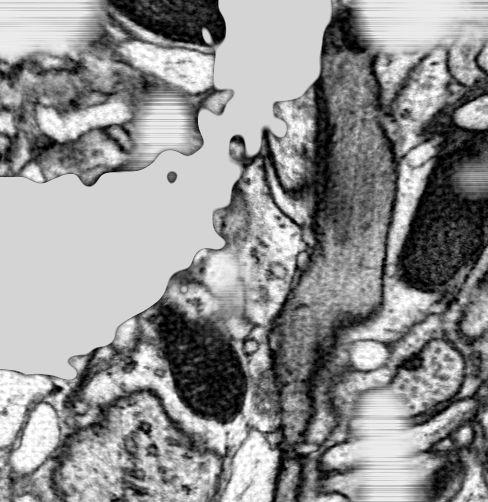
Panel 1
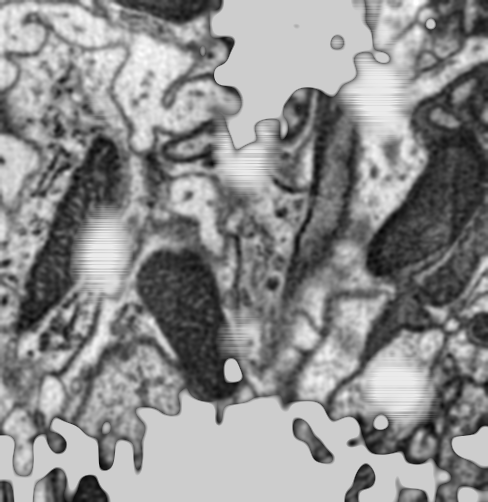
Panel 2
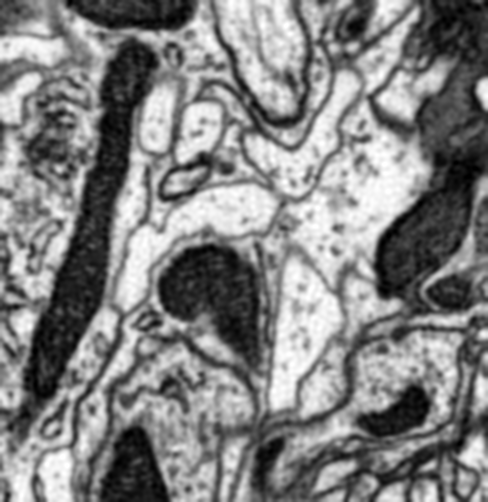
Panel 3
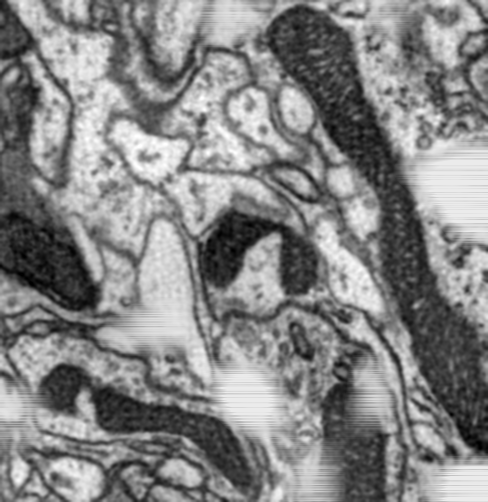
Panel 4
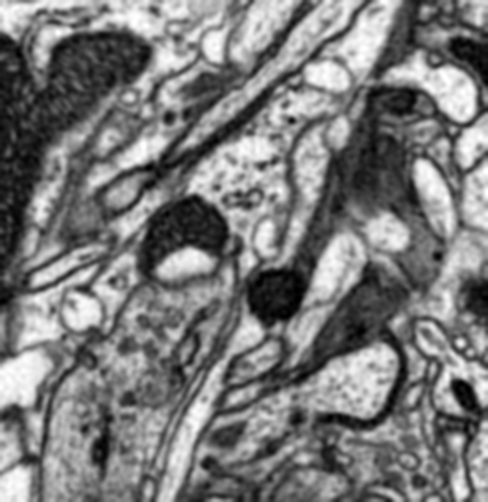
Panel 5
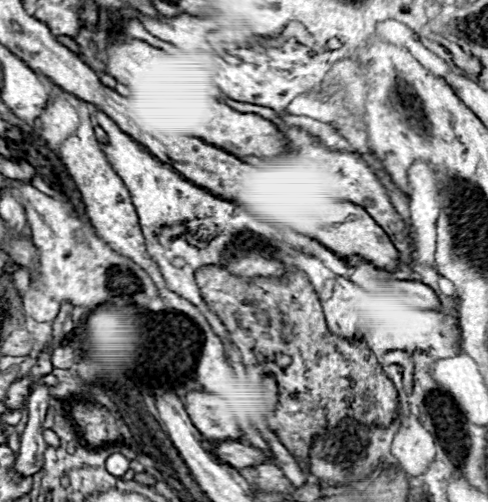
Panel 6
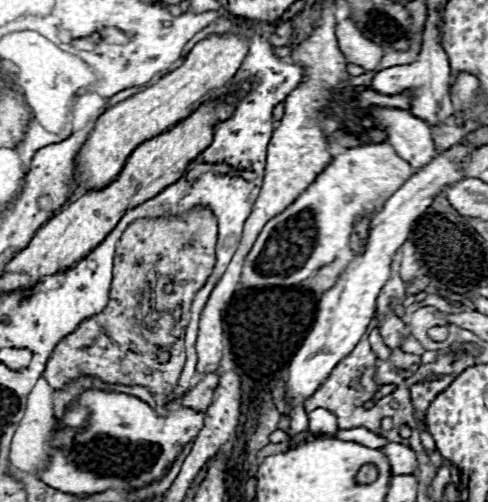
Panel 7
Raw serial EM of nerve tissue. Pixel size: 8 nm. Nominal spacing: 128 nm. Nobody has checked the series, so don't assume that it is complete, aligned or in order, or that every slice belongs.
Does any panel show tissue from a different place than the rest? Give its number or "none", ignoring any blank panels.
none

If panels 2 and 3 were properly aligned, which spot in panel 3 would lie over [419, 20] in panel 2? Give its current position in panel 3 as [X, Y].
[416, 8]

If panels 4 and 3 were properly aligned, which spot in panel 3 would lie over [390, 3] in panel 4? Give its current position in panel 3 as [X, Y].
[50, 36]

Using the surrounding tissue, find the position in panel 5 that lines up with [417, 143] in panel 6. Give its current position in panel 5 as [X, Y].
[16, 130]

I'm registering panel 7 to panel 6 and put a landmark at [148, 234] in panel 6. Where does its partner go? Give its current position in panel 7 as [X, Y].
[253, 187]

